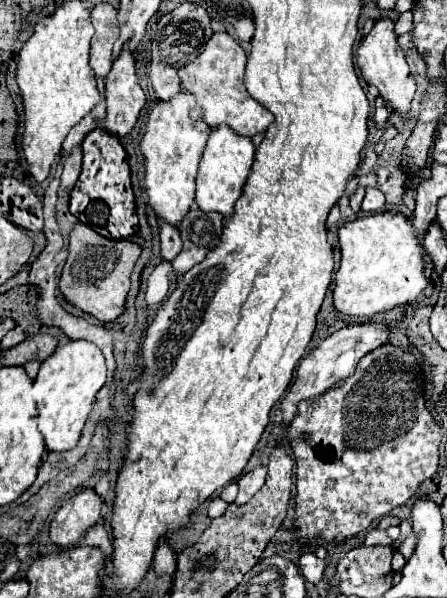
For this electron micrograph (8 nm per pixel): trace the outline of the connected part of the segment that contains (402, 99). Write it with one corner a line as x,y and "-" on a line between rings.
384,17
384,19
376,21
374,29
364,37
364,41
358,47
356,63
360,67
362,77
368,83
372,83
372,85
378,87
378,91
384,97
388,109
398,111
398,113
406,113
410,109
412,97
416,93
416,83
414,83
412,73
410,73
410,67
406,65
404,51
398,45
398,35
394,33
394,21
392,19

